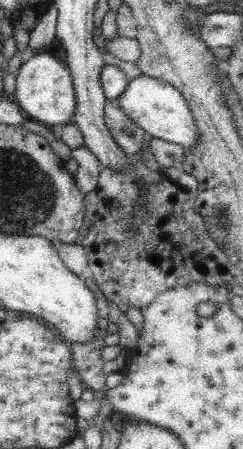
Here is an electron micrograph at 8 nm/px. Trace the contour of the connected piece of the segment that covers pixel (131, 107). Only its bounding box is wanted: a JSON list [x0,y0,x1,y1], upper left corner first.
[115,74,197,149]

